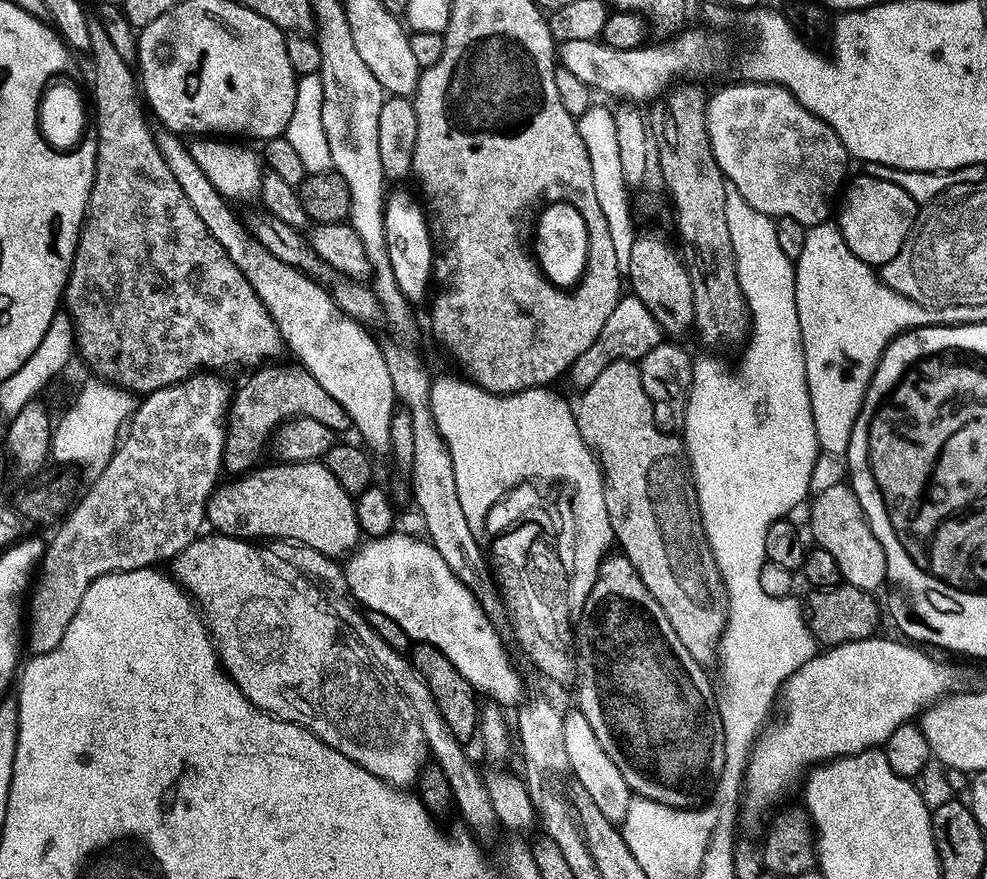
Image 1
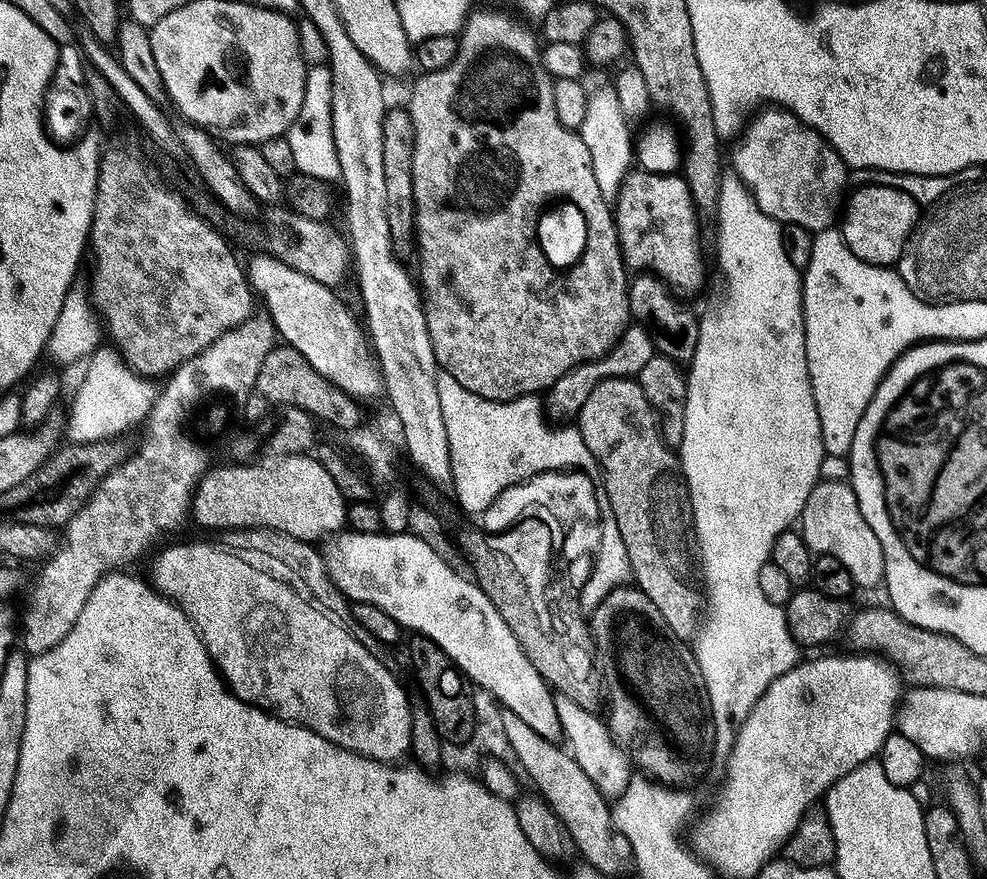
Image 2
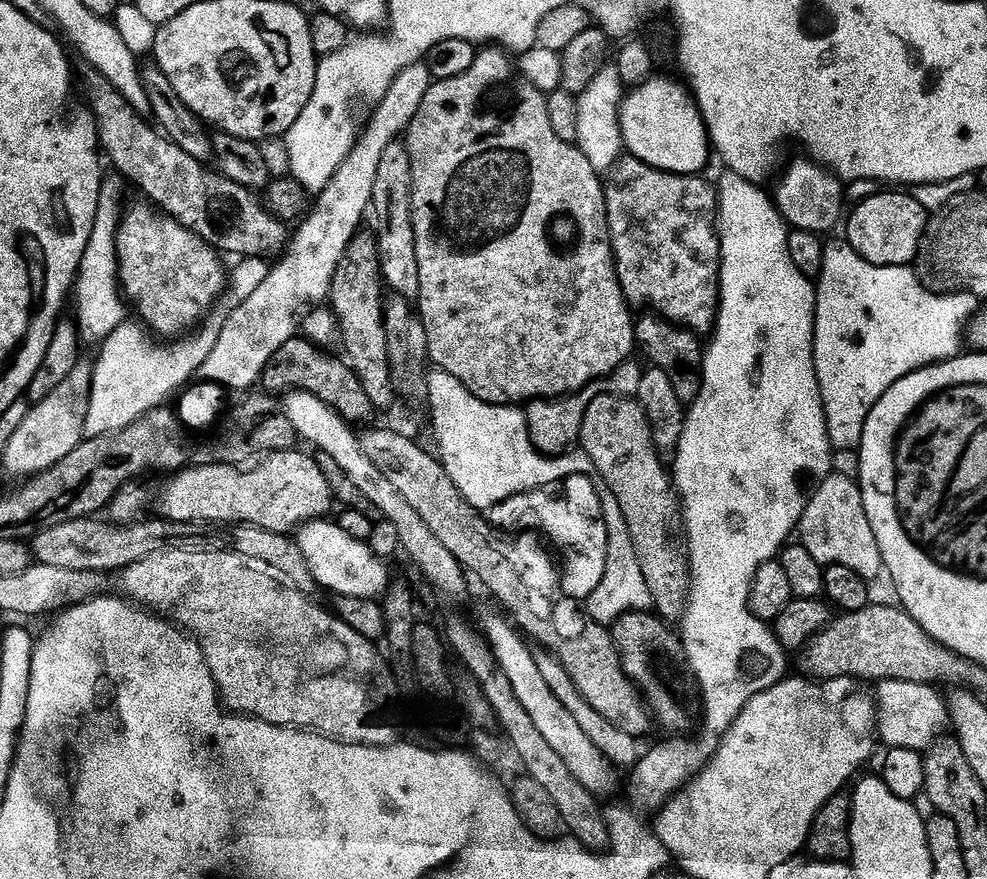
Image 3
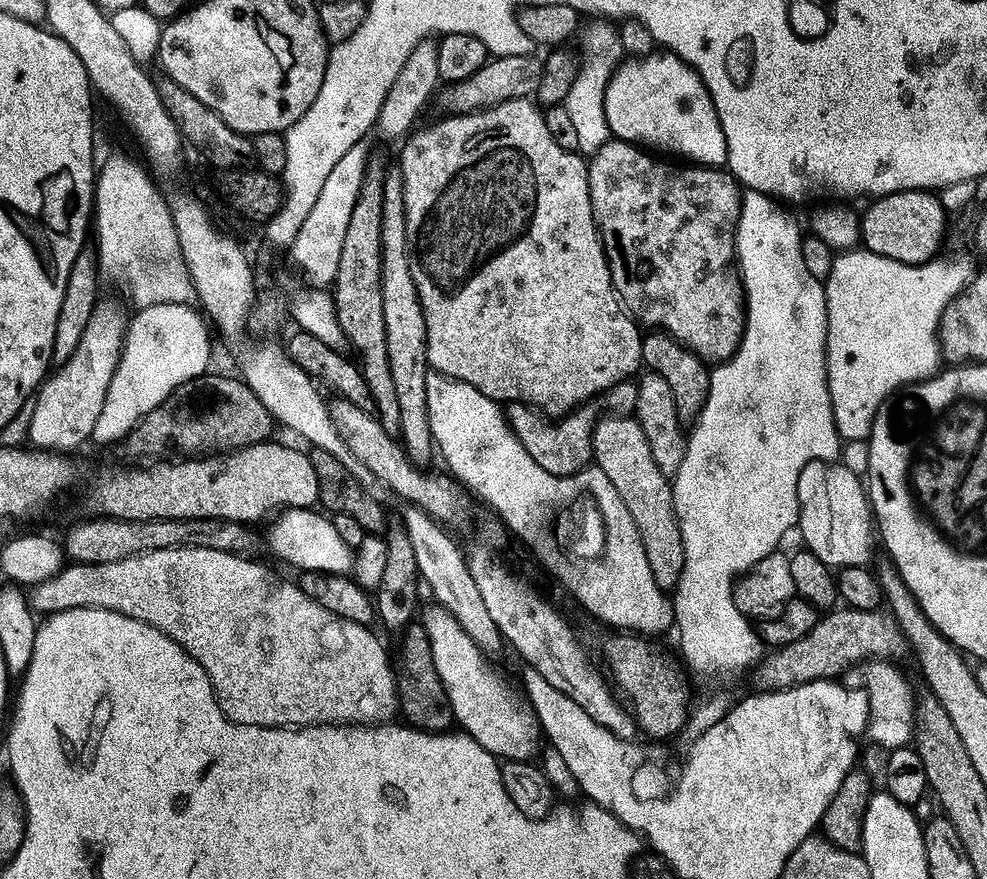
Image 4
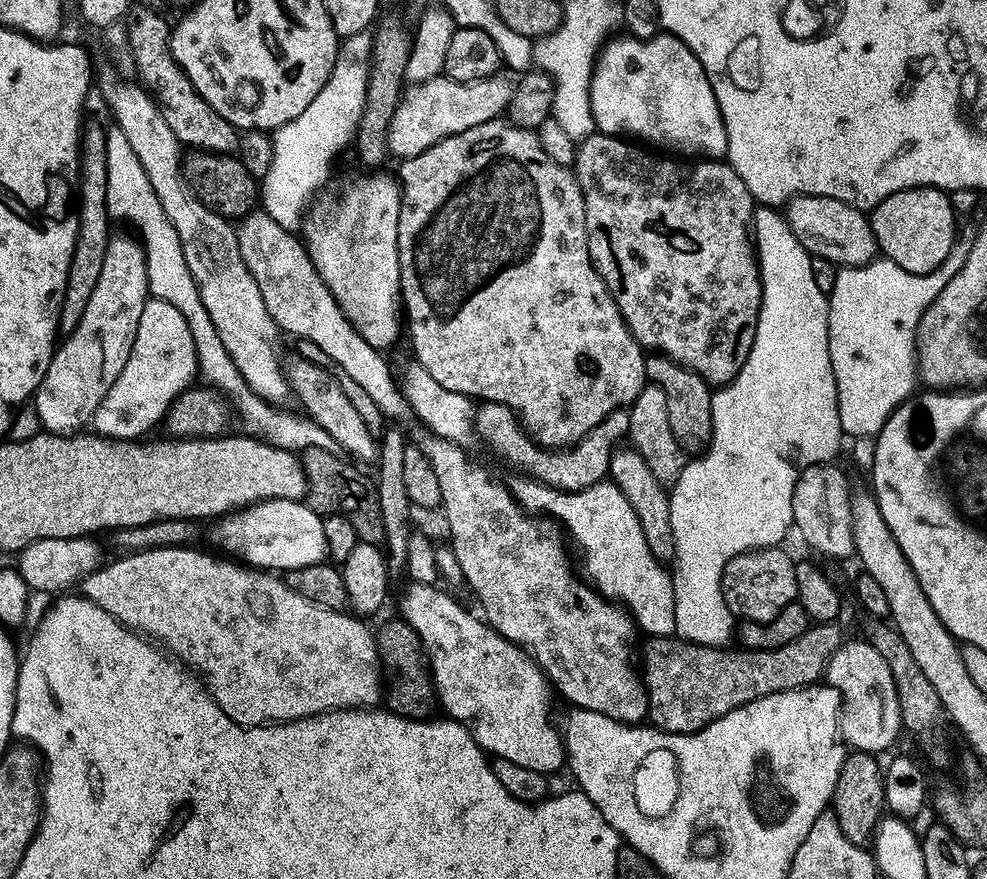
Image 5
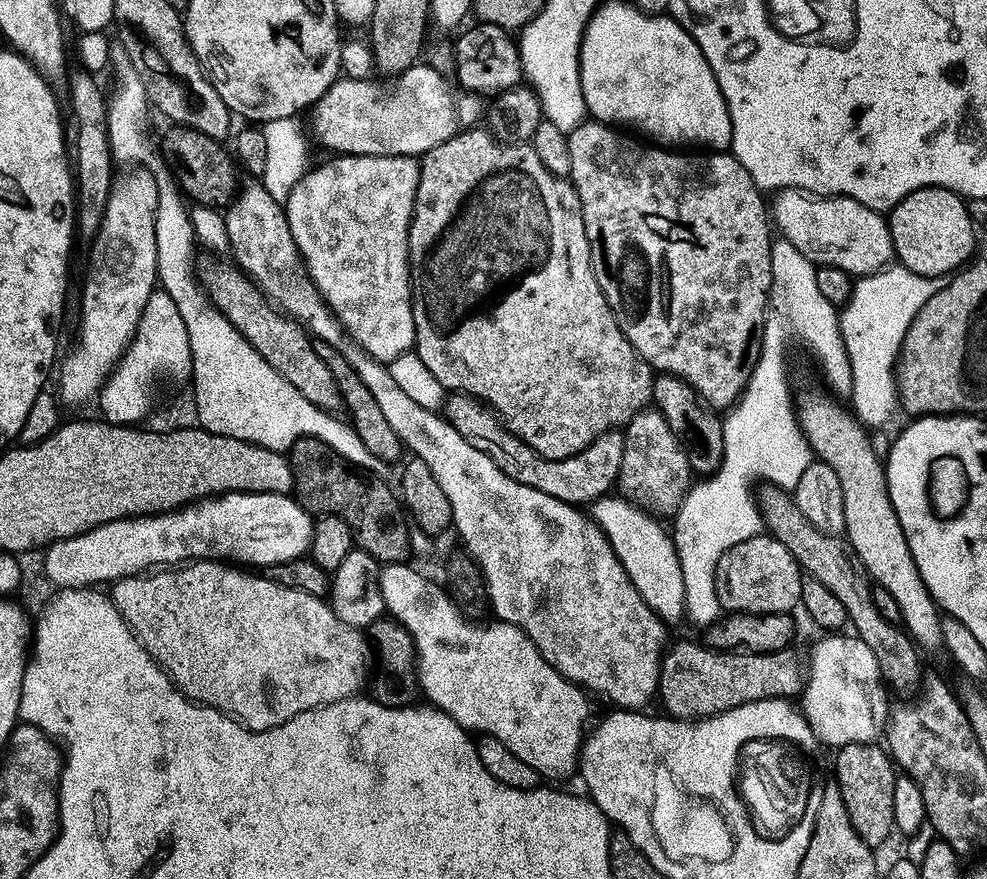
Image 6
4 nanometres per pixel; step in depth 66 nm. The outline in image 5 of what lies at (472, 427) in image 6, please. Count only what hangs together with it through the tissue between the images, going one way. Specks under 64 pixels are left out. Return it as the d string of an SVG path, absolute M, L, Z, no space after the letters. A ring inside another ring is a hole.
M485 400L474 412L474 432L477 437L481 436L502 459L508 460L510 467L517 468L520 471L517 473L548 488L557 488L559 492L581 492L596 487L605 479L608 476L613 451L617 447L616 440L623 441L627 437L629 426L630 411L628 408L620 408L617 412L611 412L597 428L590 430L577 444L553 450L541 448L525 432L517 416L498 402Z

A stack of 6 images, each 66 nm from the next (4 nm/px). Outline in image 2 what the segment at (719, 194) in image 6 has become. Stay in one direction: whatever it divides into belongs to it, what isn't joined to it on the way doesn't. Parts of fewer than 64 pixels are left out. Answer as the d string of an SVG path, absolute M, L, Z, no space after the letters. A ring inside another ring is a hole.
M628 171L614 201L614 215L620 249L629 269L659 276L684 298L703 286L704 252L700 249L700 224L696 221L698 209L683 175Z

